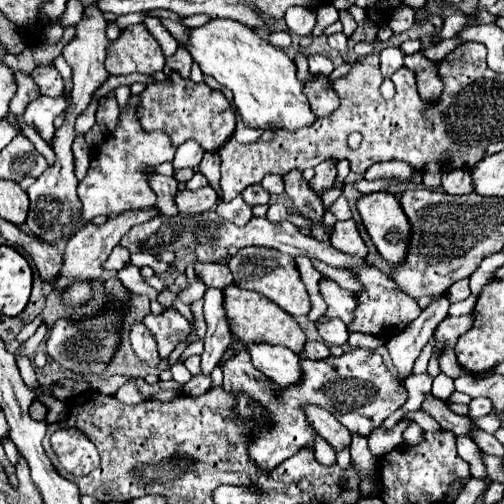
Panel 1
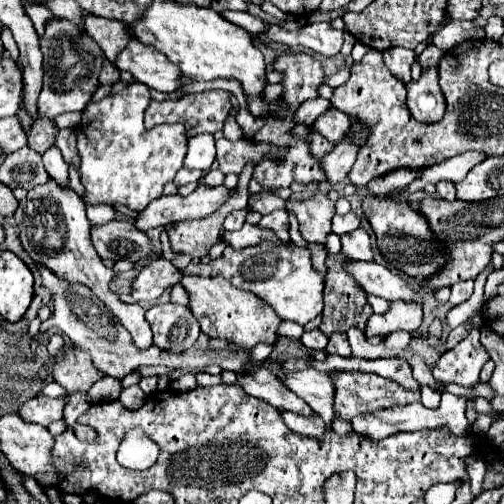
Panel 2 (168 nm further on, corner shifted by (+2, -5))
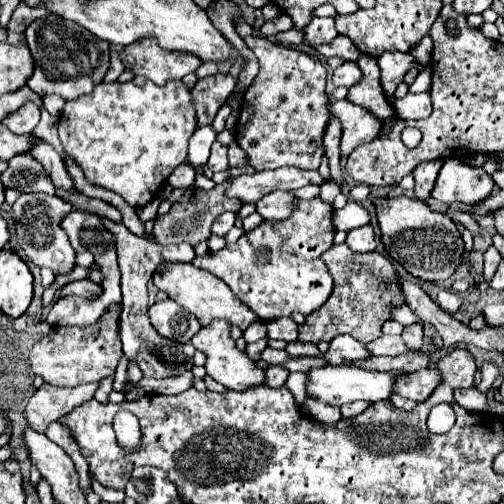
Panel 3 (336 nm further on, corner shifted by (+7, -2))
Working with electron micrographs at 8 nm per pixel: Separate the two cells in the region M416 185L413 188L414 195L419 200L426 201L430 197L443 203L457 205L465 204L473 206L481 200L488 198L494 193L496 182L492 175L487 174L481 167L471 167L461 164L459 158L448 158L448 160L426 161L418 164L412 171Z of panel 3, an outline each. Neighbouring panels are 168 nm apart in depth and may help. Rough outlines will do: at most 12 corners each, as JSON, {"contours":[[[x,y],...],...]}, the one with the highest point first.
{"contours":[[[448,158],[431,197],[473,206],[494,193],[481,167]],[[445,160],[426,161],[412,171],[414,195],[426,201]]]}

